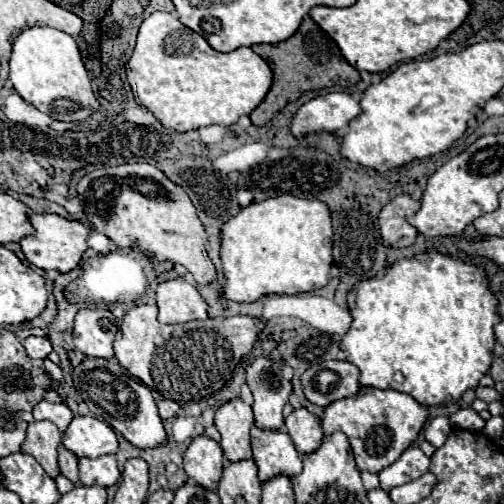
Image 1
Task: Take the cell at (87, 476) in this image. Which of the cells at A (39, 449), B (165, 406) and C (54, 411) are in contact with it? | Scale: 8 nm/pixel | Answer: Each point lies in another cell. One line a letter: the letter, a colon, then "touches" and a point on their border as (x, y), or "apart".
A: apart
B: apart
C: apart

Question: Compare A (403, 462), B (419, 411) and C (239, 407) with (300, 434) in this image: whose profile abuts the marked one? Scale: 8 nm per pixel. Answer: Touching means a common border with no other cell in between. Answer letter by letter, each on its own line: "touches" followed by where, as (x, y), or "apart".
A: apart
B: touches (322, 426)
C: apart

